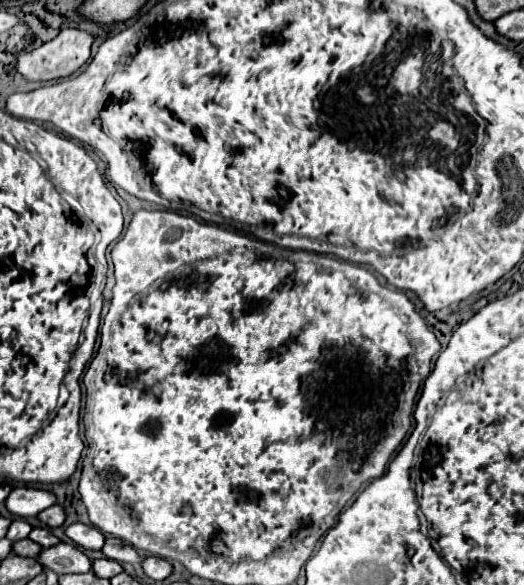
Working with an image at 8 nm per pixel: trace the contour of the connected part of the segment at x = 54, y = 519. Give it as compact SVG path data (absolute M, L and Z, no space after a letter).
M55 504L55 506L47 508L47 510L43 510L43 512L39 514L39 520L41 520L45 526L49 526L49 528L63 526L63 522L65 522L65 510L63 510L59 504Z

